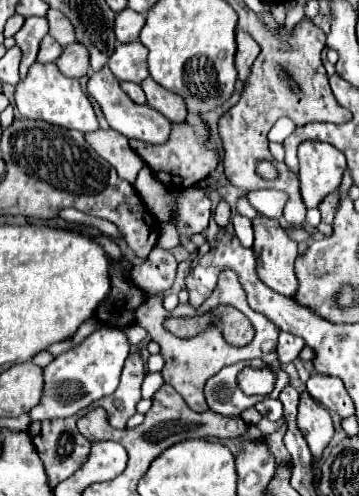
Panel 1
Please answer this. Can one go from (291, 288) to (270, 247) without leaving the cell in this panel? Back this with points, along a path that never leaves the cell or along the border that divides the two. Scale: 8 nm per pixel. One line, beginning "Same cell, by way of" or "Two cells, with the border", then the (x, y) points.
Same cell, by way of (281, 258)

